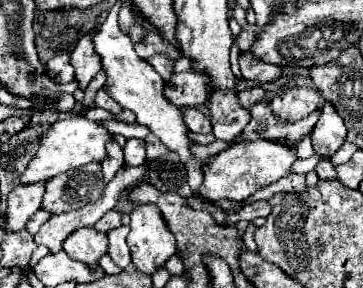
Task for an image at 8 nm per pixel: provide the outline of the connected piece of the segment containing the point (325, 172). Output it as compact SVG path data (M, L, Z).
M324 159L324 161L320 161L320 163L316 165L316 173L318 173L318 177L324 179L324 181L334 181L334 179L336 179L336 169L334 169L334 165L332 165L328 159Z

